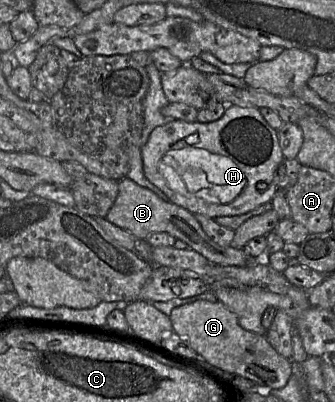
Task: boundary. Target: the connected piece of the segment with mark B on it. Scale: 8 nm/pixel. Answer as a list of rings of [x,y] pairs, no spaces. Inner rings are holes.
[[[127,177],[119,180],[117,198],[105,219],[130,232],[135,237],[144,240],[153,233],[169,233],[177,240],[185,242],[190,249],[200,253],[209,262],[215,264],[245,266],[253,262],[242,249],[232,247],[231,245],[222,247],[214,243],[190,211],[168,200],[163,200],[151,190],[138,185]]]

